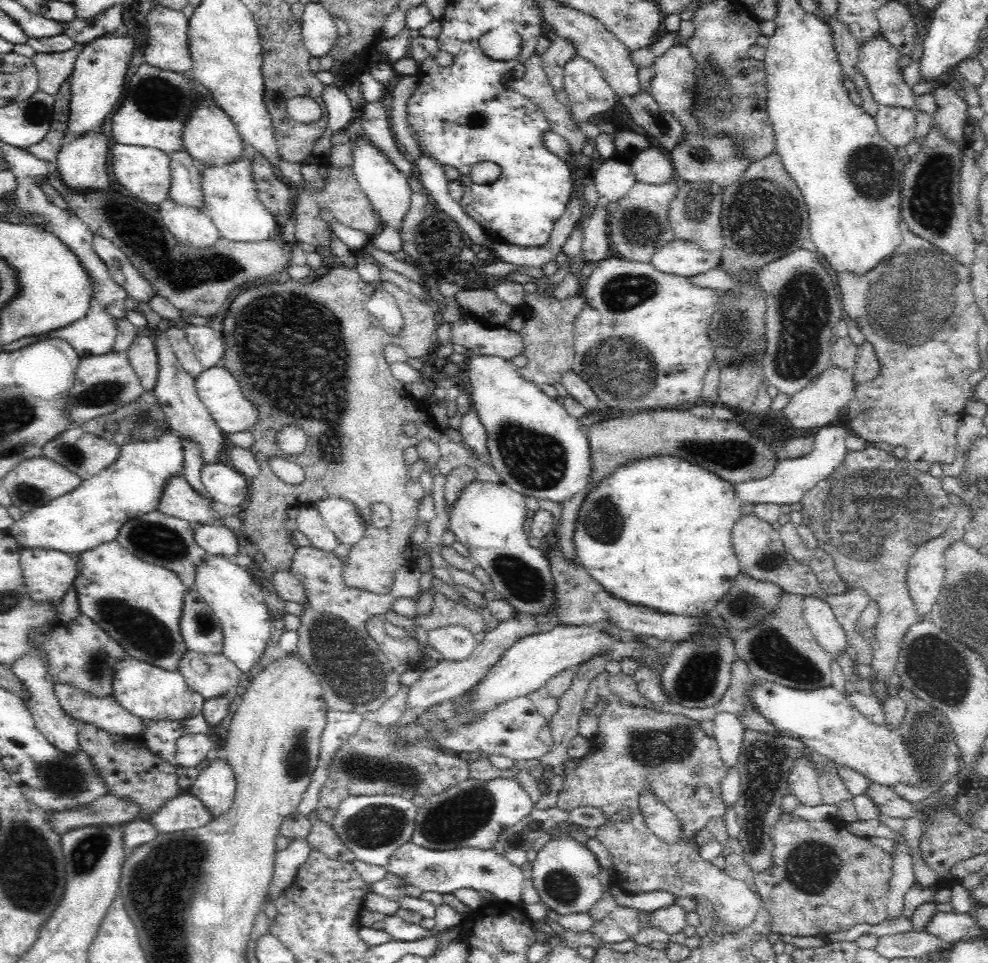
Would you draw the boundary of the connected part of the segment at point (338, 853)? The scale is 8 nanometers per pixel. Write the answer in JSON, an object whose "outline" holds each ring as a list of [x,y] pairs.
{"outline":[[[314,812],[308,817],[312,819],[312,832],[306,838],[309,848],[320,850],[328,855],[328,858],[338,861],[354,863],[357,860],[356,855],[340,840],[331,826],[320,822]]]}

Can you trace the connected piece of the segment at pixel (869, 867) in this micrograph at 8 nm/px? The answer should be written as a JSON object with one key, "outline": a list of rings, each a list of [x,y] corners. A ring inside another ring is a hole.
{"outline":[[[783,815],[782,819],[772,828],[772,842],[774,843],[774,862],[773,868],[766,873],[759,873],[755,876],[753,889],[761,898],[761,902],[770,913],[771,923],[770,932],[772,934],[788,934],[788,936],[818,936],[822,932],[830,934],[830,932],[842,932],[842,930],[850,930],[856,924],[870,924],[874,928],[877,925],[883,924],[887,920],[885,900],[890,888],[890,878],[892,878],[892,857],[891,854],[885,852],[872,844],[869,838],[858,837],[853,833],[846,831],[844,826],[837,825],[832,821],[816,822],[816,821],[801,821],[792,816]]]}

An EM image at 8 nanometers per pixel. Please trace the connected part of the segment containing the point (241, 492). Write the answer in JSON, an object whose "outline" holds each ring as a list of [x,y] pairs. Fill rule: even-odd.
{"outline":[[[224,462],[206,463],[200,469],[200,480],[210,497],[220,504],[238,506],[248,497],[245,477]]]}

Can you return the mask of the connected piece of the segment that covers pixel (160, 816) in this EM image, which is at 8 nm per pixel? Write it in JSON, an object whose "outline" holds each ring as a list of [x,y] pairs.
{"outline":[[[188,792],[166,800],[158,810],[149,815],[148,822],[157,834],[196,829],[210,821],[208,811],[202,803]]]}

